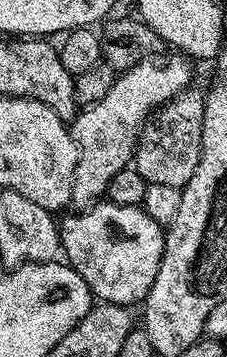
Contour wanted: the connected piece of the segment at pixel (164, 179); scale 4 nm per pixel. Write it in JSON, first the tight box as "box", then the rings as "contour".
{"box":[131,86,205,189],"contour":[[[193,86],[186,88],[175,99],[162,104],[146,120],[131,161],[132,167],[136,168],[139,174],[143,174],[146,185],[158,183],[182,189],[187,182],[191,182],[191,174],[195,174],[195,166],[199,166],[199,158],[201,157],[203,114],[205,113],[205,92],[201,90],[196,92],[195,88]]]}

